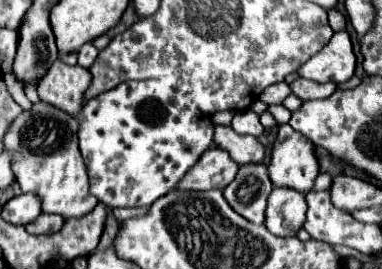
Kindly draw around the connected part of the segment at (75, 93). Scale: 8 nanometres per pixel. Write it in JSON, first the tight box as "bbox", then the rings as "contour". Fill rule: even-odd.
{"bbox":[38,59,90,117],"contour":[[[58,59],[38,81],[38,97],[76,117],[82,109],[82,95],[88,89],[90,79],[88,69],[80,65],[72,67]]]}

